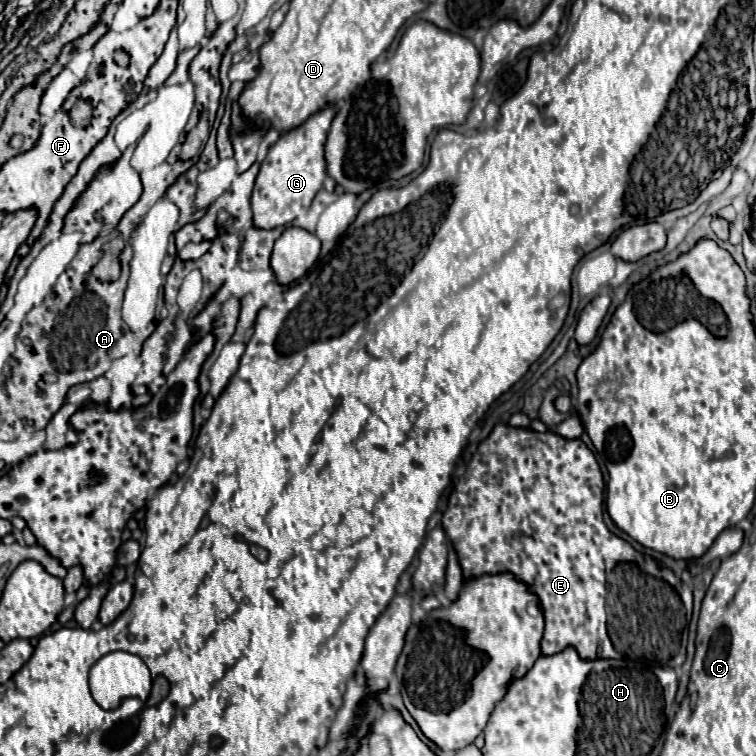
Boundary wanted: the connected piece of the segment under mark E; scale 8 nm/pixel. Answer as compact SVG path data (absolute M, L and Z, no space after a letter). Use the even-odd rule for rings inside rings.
M497 425L491 435L481 441L477 453L471 457L465 473L459 477L457 485L453 487L451 495L449 495L449 503L447 503L447 509L443 513L443 519L441 519L441 525L443 529L447 531L447 537L451 539L451 547L453 551L457 553L457 559L459 559L459 565L463 569L463 577L465 579L473 579L473 577L481 577L481 575L495 575L495 573L511 573L515 575L515 579L519 579L521 583L527 585L527 589L539 597L539 605L541 605L541 611L545 615L545 637L541 641L541 651L543 655L553 655L553 653L559 653L563 651L565 647L575 647L577 653L581 655L581 659L597 659L597 657L603 657L603 655L619 655L619 651L615 651L615 643L611 643L611 635L607 635L607 575L611 573L611 567L617 563L617 561L635 561L639 563L639 567L653 575L653 577L663 577L667 579L673 587L675 587L675 575L669 571L669 569L663 569L659 567L649 555L645 559L643 553L635 551L631 547L631 543L627 543L625 539L613 535L605 521L603 521L603 473L601 473L601 467L593 455L593 451L579 439L565 439L557 433L551 433L551 431L545 431L545 433L539 433L539 431L533 431L533 429L523 429L523 427L511 427L511 425ZM603 605L603 617L597 617L597 607Z

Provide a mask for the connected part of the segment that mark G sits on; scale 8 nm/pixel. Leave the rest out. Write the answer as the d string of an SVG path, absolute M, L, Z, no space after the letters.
M327 105L315 115L311 115L301 127L285 133L279 141L269 149L265 161L261 163L259 175L255 179L251 209L253 209L253 225L257 229L275 229L279 225L291 223L305 209L309 209L313 197L321 189L327 173L323 159L323 143L327 139L327 131L333 119L333 107Z

